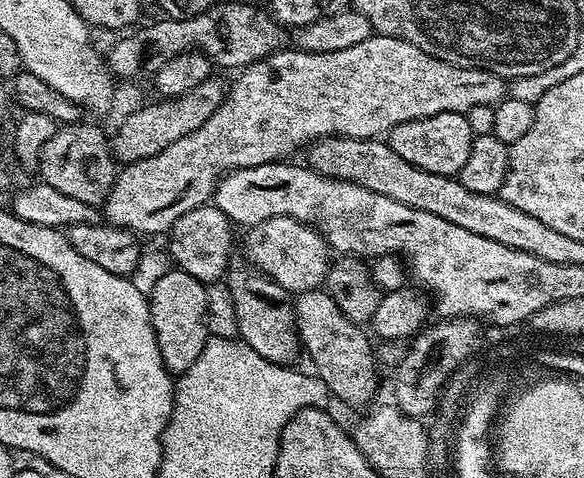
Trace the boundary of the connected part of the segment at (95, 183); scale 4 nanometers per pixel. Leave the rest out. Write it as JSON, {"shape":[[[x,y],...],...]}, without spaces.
{"shape":[[[79,121],[69,125],[59,126],[58,132],[44,145],[44,149],[38,158],[37,170],[42,171],[41,182],[58,189],[67,197],[74,197],[79,201],[87,202],[88,205],[98,207],[106,202],[108,193],[112,189],[120,170],[113,151],[110,150],[110,139],[94,123]]]}

